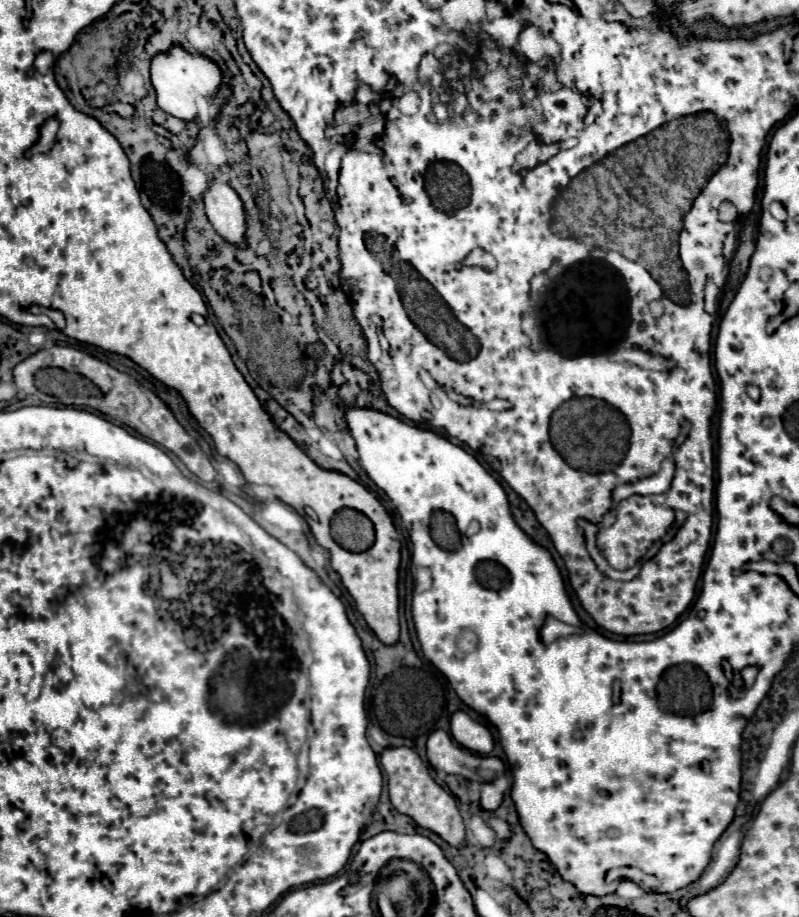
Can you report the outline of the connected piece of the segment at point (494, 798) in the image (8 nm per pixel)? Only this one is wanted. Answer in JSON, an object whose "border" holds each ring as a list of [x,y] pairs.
{"border":[[[488,784],[480,786],[480,804],[484,810],[494,810],[494,802],[502,802],[502,794]]]}

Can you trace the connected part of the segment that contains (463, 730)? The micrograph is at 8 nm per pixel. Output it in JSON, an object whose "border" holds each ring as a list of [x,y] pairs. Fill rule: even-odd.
{"border":[[[462,710],[452,716],[450,732],[458,744],[475,754],[489,755],[494,749],[494,739],[489,728]]]}

